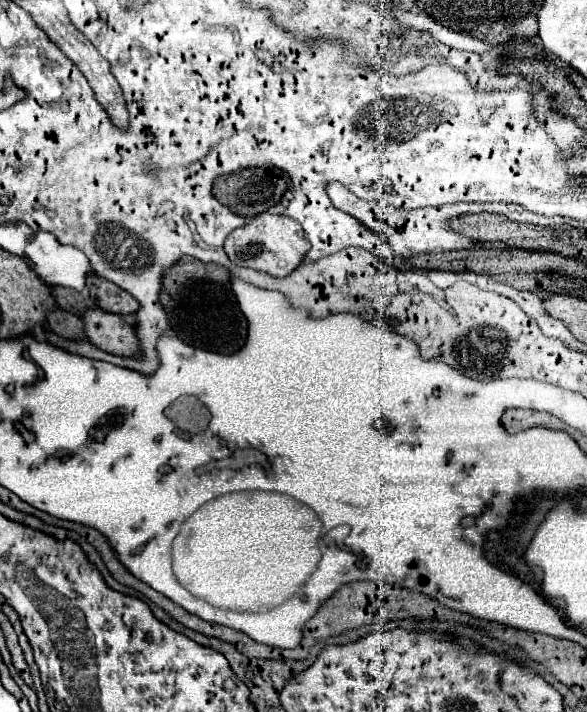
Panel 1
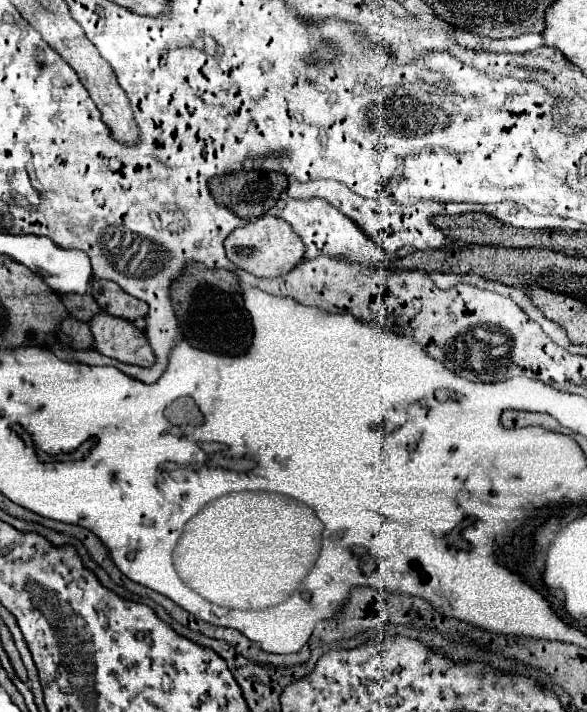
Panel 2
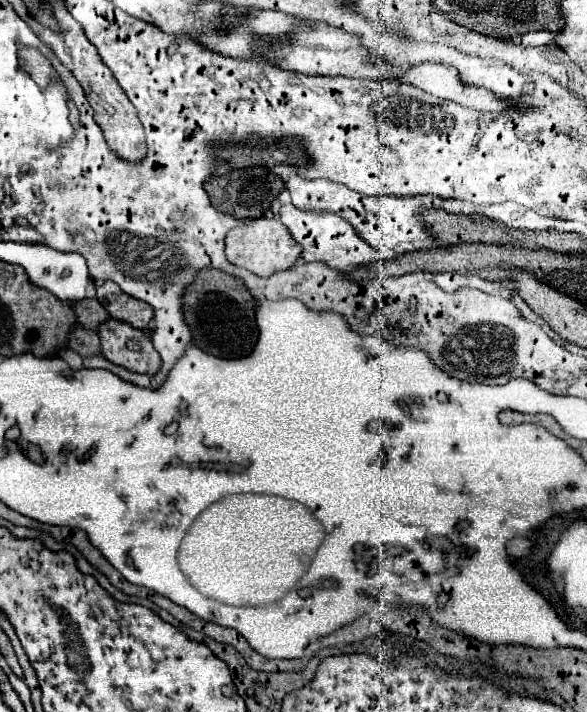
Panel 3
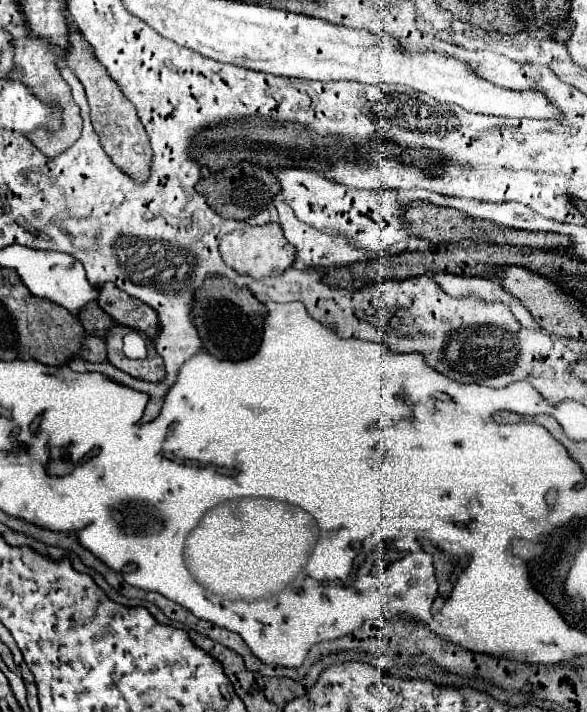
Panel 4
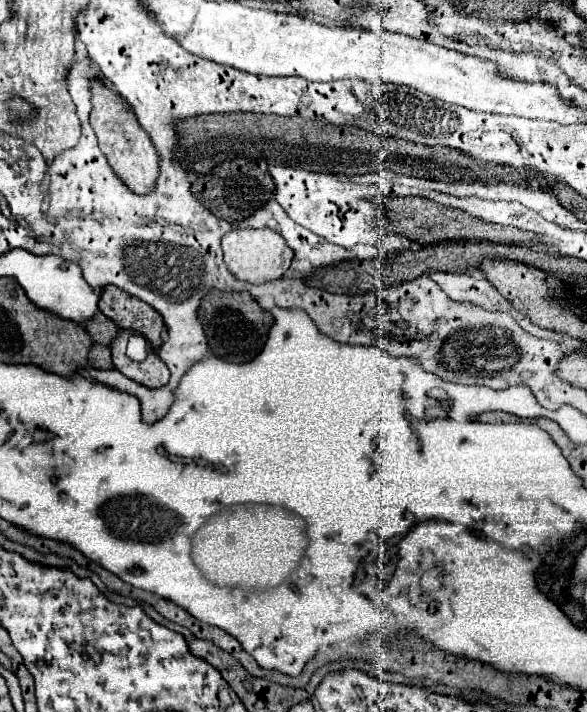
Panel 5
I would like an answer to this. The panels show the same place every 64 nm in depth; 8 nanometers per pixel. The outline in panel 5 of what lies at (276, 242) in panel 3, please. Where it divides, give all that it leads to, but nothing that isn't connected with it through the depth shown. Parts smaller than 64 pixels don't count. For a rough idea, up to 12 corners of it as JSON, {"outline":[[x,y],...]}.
{"outline":[[272,228],[222,238],[238,280],[282,278],[294,258]]}

